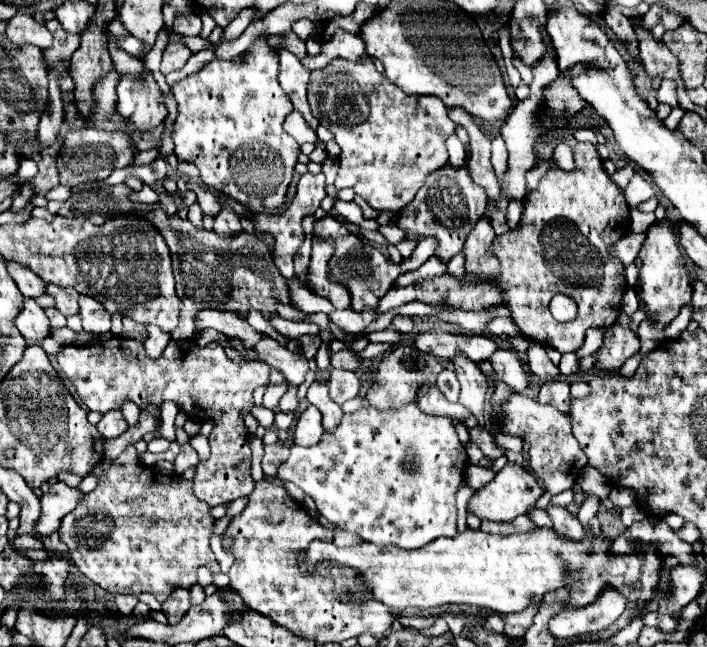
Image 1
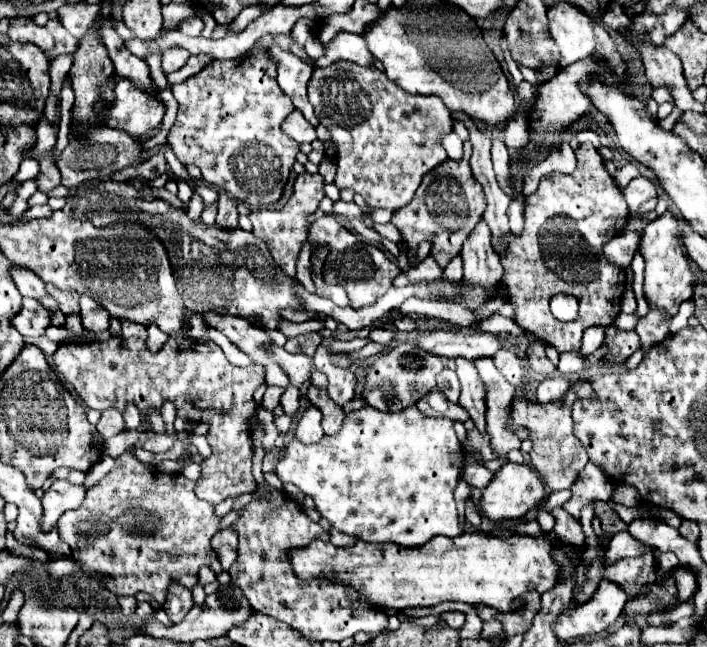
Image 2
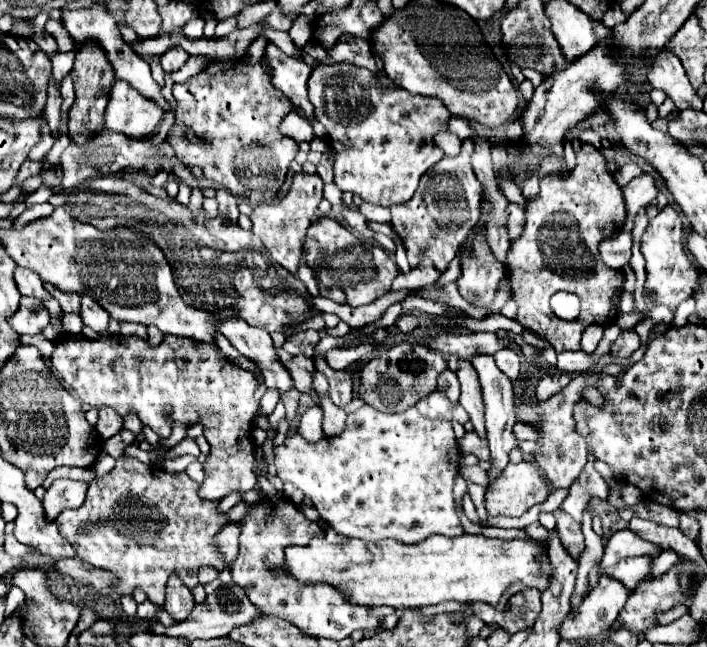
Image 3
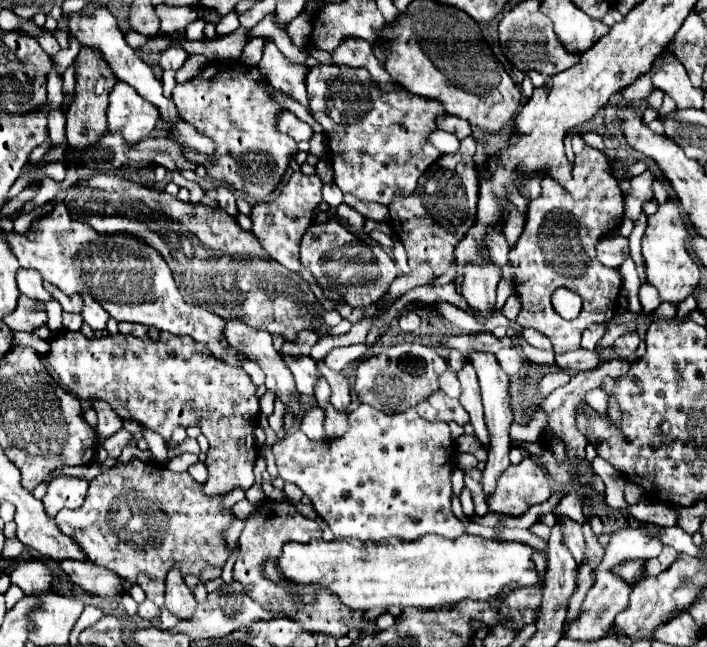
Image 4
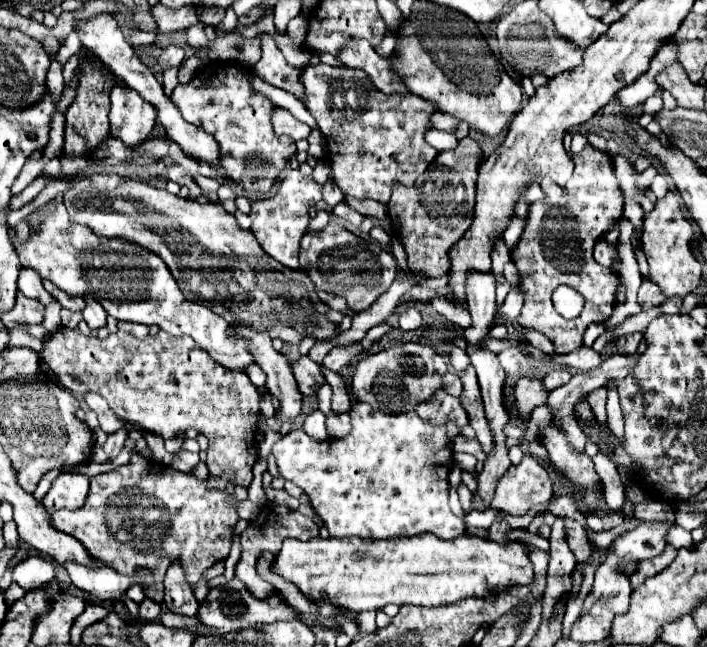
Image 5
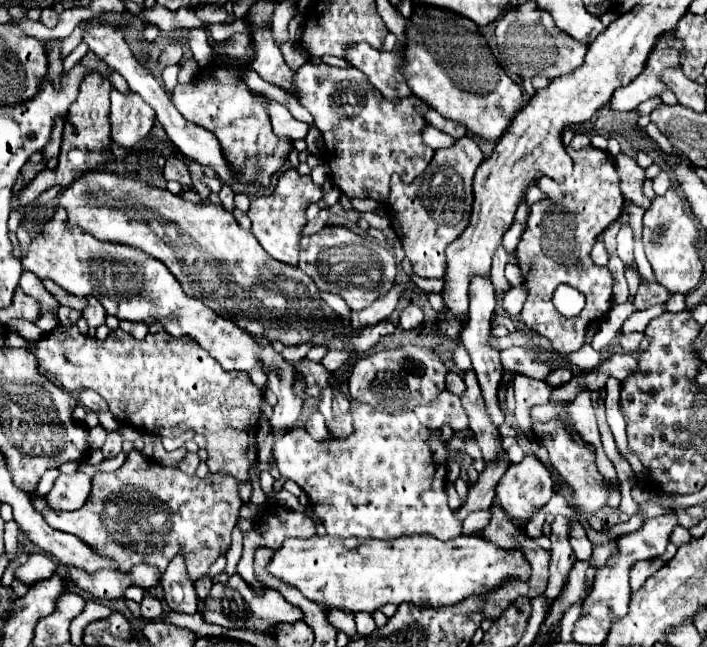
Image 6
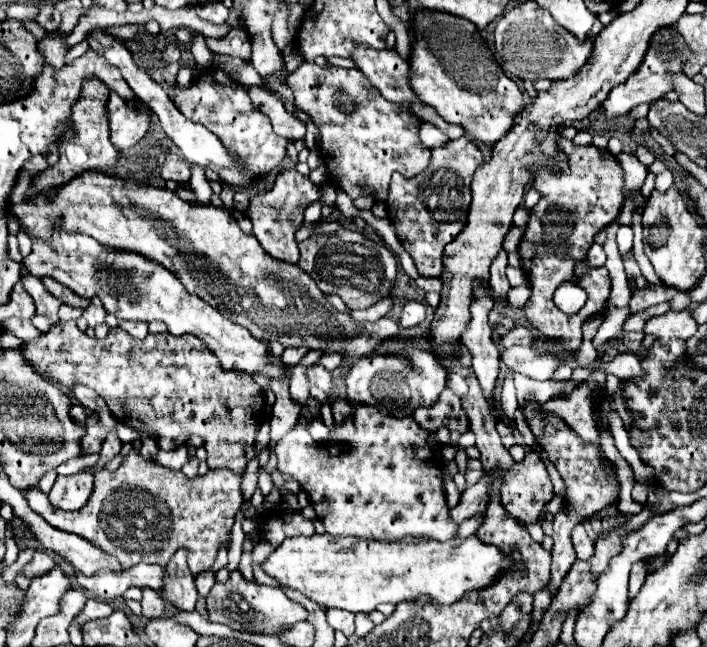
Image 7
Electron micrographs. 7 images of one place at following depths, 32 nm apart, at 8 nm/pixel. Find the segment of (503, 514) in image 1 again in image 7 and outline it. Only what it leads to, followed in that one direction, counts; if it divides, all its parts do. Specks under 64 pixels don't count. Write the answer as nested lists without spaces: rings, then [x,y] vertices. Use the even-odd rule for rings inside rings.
[[[538,452],[526,454],[526,458],[508,472],[508,480],[504,480],[500,488],[500,502],[506,512],[526,526],[540,520],[552,496],[552,482]]]

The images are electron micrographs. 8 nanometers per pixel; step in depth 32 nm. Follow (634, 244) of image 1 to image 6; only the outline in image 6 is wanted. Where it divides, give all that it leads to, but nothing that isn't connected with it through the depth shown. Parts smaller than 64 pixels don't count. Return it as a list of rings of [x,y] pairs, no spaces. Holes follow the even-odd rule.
[[[596,242],[596,244],[594,244],[594,248],[592,248],[592,252],[590,252],[590,258],[592,258],[594,264],[598,264],[598,266],[606,266],[606,262],[608,262],[608,254],[606,254],[602,242]]]

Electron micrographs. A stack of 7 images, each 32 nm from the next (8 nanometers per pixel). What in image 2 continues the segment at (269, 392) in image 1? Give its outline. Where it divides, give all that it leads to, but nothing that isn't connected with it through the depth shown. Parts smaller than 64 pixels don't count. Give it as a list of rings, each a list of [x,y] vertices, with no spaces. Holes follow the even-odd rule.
[[[268,386],[268,390],[266,390],[266,394],[264,394],[264,398],[262,398],[262,408],[264,410],[268,410],[268,412],[272,412],[276,406],[278,406],[278,402],[280,402],[280,396],[282,396],[282,388],[278,388],[278,386]]]

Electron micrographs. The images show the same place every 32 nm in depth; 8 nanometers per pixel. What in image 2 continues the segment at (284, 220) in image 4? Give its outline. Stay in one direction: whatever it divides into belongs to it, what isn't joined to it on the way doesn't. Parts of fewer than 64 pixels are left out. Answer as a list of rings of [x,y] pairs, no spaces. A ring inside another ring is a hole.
[[[298,174],[296,182],[294,182],[294,190],[292,196],[282,202],[280,206],[262,206],[252,210],[250,220],[254,224],[254,234],[266,242],[274,262],[278,268],[282,268],[288,276],[296,274],[296,260],[300,254],[300,248],[306,240],[306,232],[308,232],[308,216],[312,216],[320,204],[320,200],[324,198],[324,180],[320,174]]]

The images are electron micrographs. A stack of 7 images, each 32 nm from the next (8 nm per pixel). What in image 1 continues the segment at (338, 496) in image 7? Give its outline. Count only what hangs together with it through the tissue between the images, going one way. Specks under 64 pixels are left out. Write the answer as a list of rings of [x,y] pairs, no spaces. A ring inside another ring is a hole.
[[[408,404],[400,410],[360,408],[352,414],[344,414],[340,426],[330,434],[324,432],[316,446],[290,444],[290,456],[278,466],[278,478],[282,482],[294,482],[314,502],[318,512],[336,528],[358,534],[364,542],[372,544],[396,544],[398,548],[422,548],[436,540],[436,536],[456,536],[456,502],[454,494],[464,482],[464,468],[468,456],[454,430],[454,422],[448,418],[436,418],[422,414],[416,404]]]

